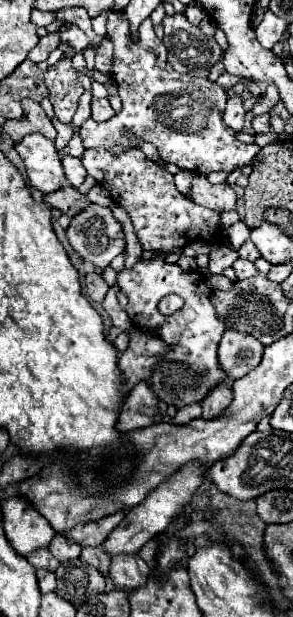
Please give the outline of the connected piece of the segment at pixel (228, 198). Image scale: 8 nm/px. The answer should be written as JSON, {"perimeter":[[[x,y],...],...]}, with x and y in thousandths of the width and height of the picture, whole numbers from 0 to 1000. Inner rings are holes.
{"perimeter":[[[672,284],[652,303],[645,316],[666,329],[727,339],[727,342],[802,342],[802,310],[754,297],[754,300],[720,300],[693,284]]]}

